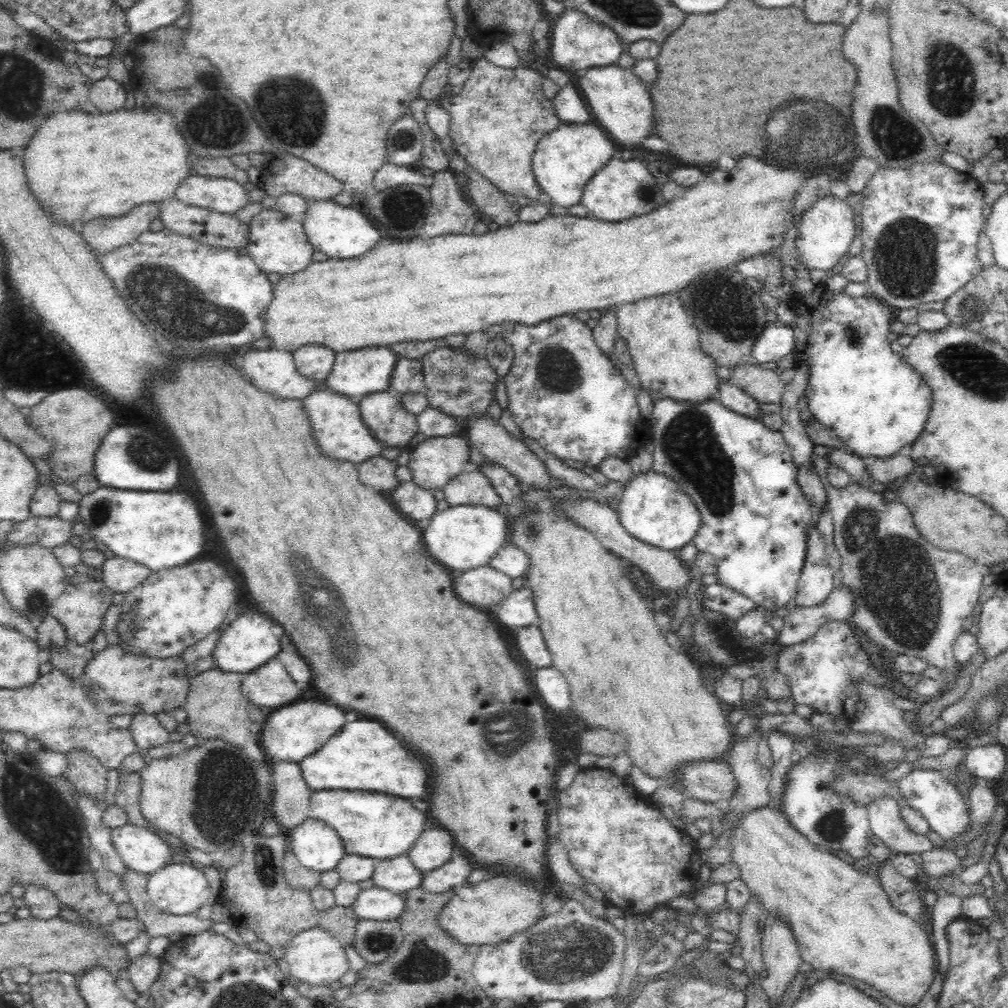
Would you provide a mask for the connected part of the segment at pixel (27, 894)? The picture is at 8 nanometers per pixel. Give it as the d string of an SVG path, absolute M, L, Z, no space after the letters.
M37 884L24 885L22 906L30 909L31 916L36 919L48 920L60 912L60 904L56 895Z

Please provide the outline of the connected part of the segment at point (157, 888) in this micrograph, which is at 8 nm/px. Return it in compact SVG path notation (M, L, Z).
M195 864L162 866L148 877L145 888L152 904L170 914L192 914L211 901L210 883Z

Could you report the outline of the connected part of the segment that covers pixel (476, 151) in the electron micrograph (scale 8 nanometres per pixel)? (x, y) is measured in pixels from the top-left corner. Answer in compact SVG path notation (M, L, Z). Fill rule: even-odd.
M484 55L470 63L469 78L454 92L442 96L437 101L438 106L449 113L448 136L456 147L455 152L467 162L468 167L476 169L503 194L508 194L511 198L525 196L536 199L540 196L541 190L532 170L533 154L539 140L561 124L556 117L552 99L543 93L544 74L523 66L513 69L500 68L488 62Z

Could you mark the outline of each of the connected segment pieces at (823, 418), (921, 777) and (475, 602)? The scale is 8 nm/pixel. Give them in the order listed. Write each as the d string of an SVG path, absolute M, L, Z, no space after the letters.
M818 283L812 294L802 294L800 302L802 302L802 306L794 306L794 312L796 313L791 324L794 328L794 348L792 355L795 366L804 365L804 367L808 367L808 378L806 378L806 388L803 394L807 398L808 410L813 414L814 420L834 430L834 433L846 444L847 450L860 458L890 457L897 454L902 446L912 444L920 436L920 432L924 430L924 425L928 420L928 412L932 408L933 396L930 387L922 380L920 374L916 373L908 363L903 361L901 354L894 354L890 349L888 333L890 323L895 317L895 310L882 302L881 299L872 297L870 294L860 297L850 297L850 295L846 295L844 290L840 292L831 291L826 286L826 283Z
M913 769L905 777L895 782L900 789L904 802L917 810L930 825L934 832L938 832L944 841L956 838L958 834L966 832L971 825L967 799L956 791L954 785L935 770Z
M488 564L463 573L458 572L453 578L457 597L478 610L494 609L494 606L504 601L514 591L513 578Z

